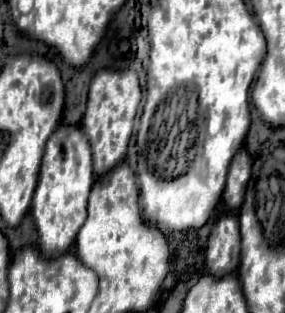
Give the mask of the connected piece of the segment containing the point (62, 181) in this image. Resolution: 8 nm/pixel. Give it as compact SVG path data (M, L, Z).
M59 126L45 144L39 182L33 194L31 208L43 256L55 258L69 250L87 218L87 196L93 182L95 172L91 170L91 146L87 142L87 136L79 126Z

